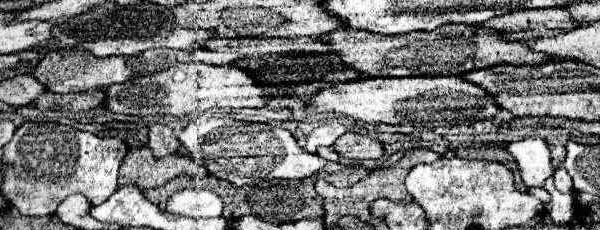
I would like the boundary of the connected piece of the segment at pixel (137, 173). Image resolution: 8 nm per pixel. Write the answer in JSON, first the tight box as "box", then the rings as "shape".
{"box":[118,147,206,189],"shape":[[[138,147],[130,149],[124,157],[120,165],[118,187],[136,185],[138,189],[152,189],[180,175],[206,177],[206,169],[198,165],[190,155],[174,153],[156,161],[148,147]]]}

